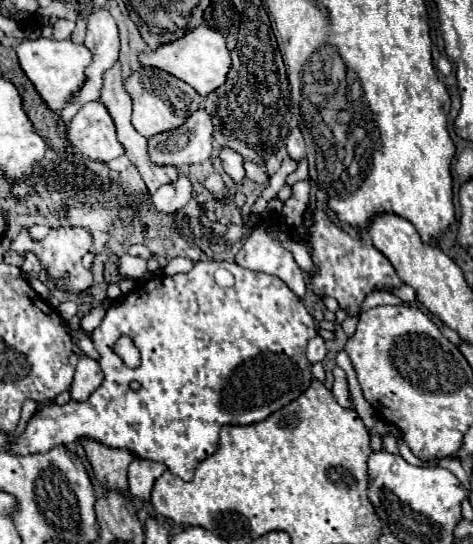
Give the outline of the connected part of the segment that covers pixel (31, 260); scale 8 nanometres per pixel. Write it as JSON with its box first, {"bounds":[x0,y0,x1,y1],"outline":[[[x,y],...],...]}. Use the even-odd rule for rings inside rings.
{"bounds":[20,252,43,279],"outline":[[[29,252],[26,254],[20,269],[27,279],[33,279],[38,278],[40,271],[43,269],[43,265],[35,254]]]}

